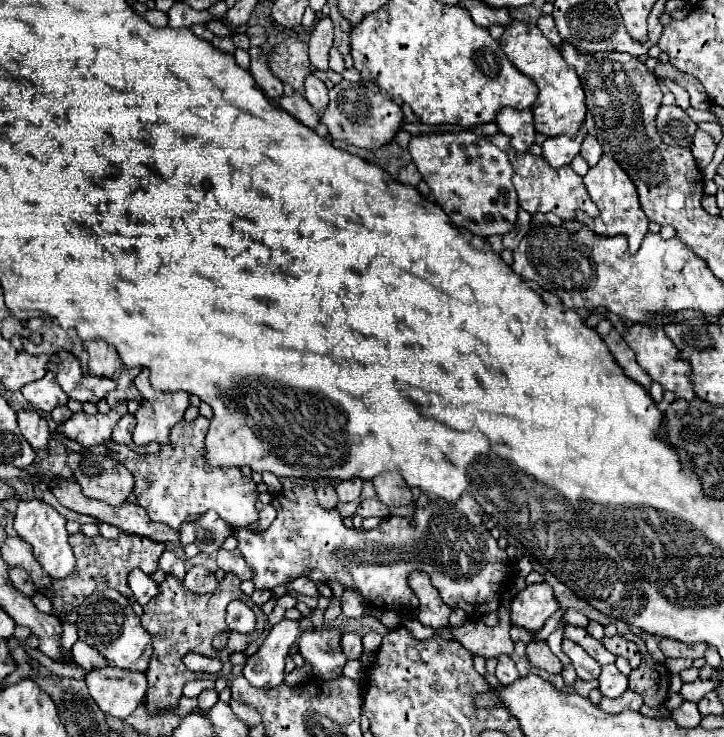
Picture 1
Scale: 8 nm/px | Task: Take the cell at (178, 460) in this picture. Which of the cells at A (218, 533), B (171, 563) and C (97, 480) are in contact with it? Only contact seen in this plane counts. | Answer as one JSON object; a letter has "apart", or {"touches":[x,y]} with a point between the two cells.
{"A":{"touches":[202,515]},"B":"apart","C":{"touches":[125,468]}}

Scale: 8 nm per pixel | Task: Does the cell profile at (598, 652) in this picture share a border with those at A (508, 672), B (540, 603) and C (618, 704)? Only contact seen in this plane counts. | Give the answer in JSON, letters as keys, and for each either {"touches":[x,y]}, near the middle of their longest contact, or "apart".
{"A":"apart","B":"apart","C":"apart"}

